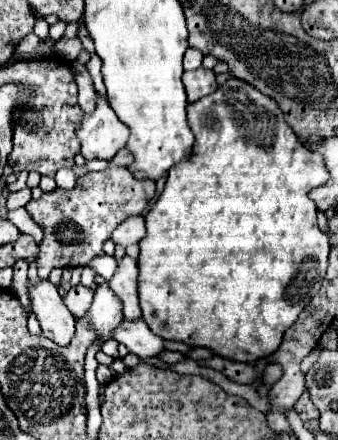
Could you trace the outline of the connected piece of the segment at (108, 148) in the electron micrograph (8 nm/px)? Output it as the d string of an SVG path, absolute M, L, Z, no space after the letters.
M97 96L97 106L91 114L85 114L77 128L81 142L81 154L85 160L113 158L127 142L129 128L109 108L105 96Z

